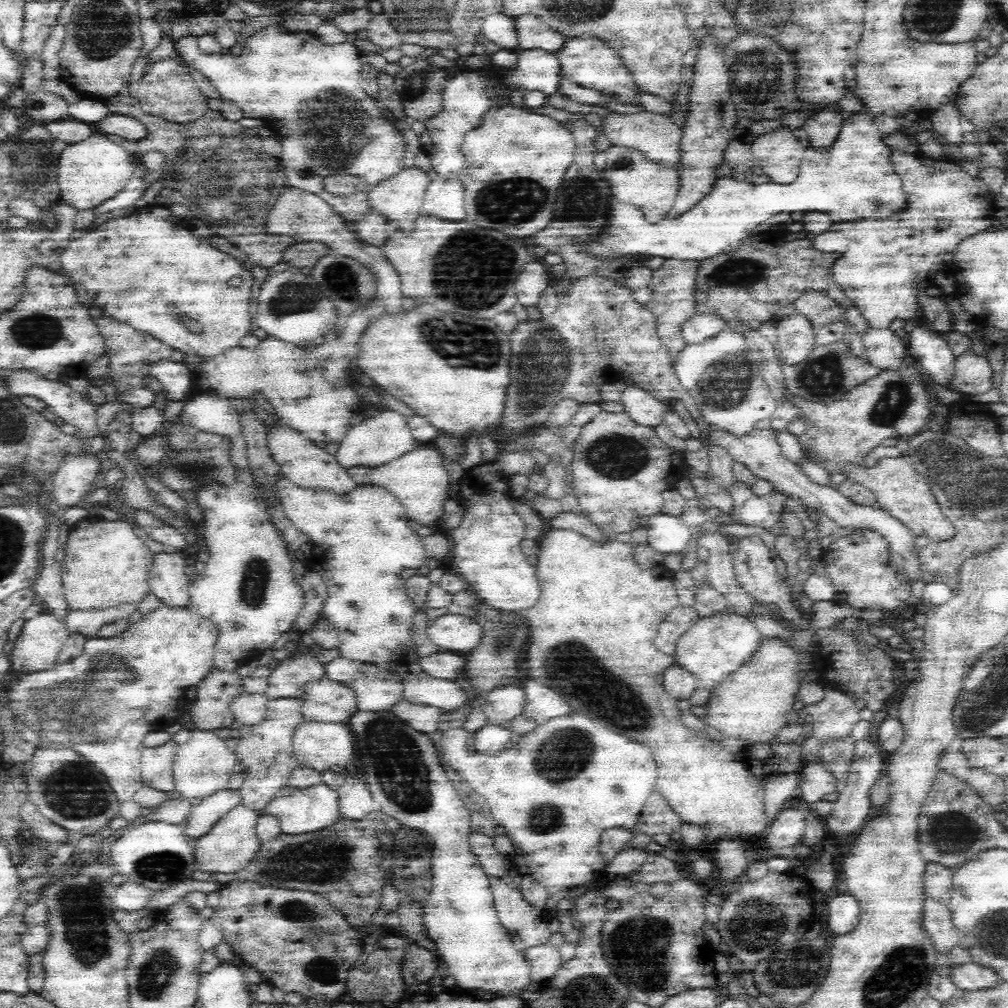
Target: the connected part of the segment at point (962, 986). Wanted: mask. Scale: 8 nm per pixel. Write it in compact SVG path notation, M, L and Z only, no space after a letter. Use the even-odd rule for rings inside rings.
M972 962L950 966L950 977L958 990L970 992L994 988L1002 981L992 969Z

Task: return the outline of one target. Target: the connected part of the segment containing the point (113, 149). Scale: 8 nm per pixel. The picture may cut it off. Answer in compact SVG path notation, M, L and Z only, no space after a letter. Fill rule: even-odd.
M94 130L89 137L67 145L59 154L56 178L60 202L76 210L94 210L106 200L114 198L126 186L135 170L138 170L138 165L120 143L116 144L108 140L106 134Z

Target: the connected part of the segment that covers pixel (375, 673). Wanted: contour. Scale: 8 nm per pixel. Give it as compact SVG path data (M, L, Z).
M344 657L328 660L325 664L325 678L348 686L354 691L359 710L382 713L389 711L394 704L403 698L403 688L396 675L370 664L348 660Z

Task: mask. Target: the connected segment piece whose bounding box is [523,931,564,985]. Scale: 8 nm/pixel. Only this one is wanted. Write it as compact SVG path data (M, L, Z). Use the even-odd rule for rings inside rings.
M558 931L556 934L551 934L549 944L528 948L523 953L524 959L529 964L529 980L532 985L543 983L561 966L560 946L562 946L563 942L564 937Z

